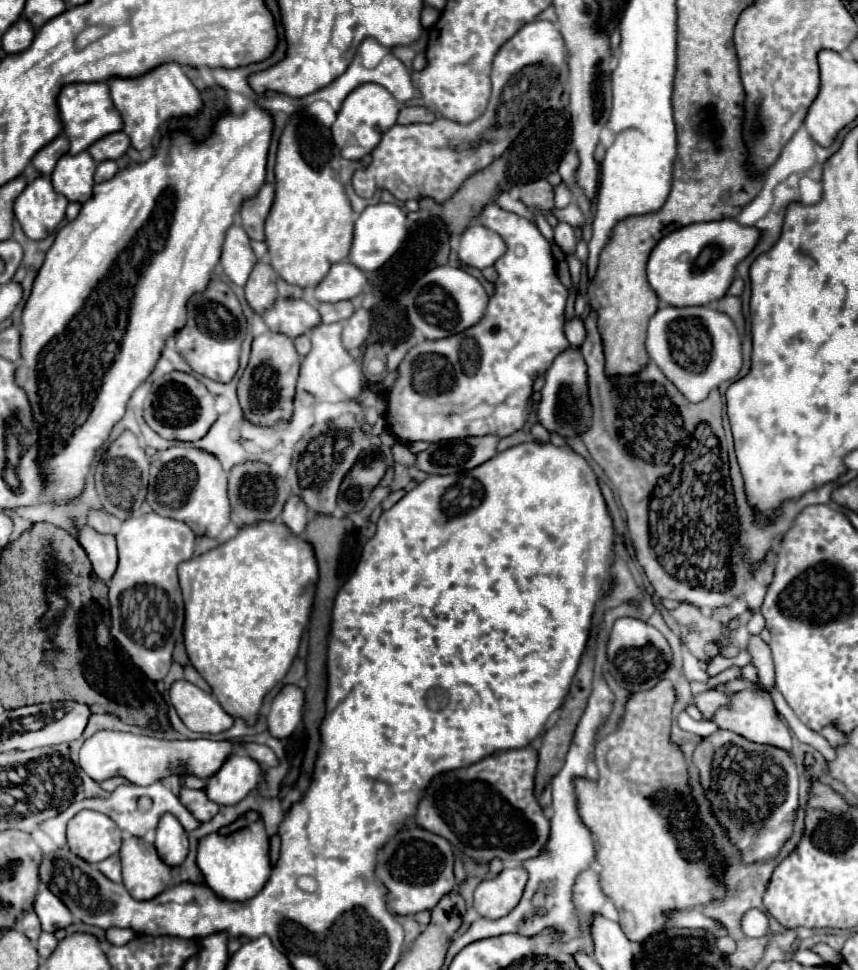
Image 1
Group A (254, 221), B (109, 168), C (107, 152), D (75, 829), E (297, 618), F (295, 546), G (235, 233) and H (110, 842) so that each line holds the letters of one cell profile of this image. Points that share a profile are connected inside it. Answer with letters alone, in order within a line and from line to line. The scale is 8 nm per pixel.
A
B
C
D H
E F
G

